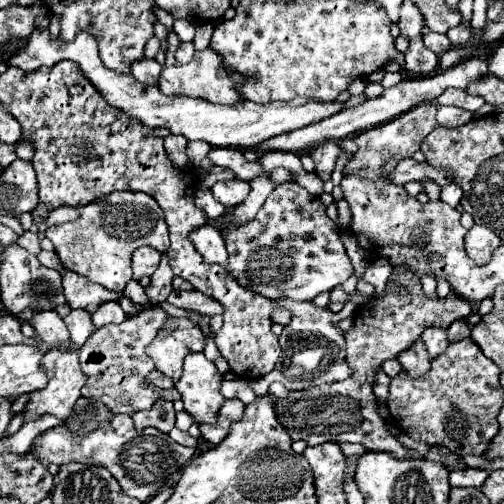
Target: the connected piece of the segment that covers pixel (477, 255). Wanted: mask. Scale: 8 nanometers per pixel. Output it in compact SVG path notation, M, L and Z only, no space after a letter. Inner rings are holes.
M474 226L466 234L466 252L480 266L492 258L496 246L500 246L500 238L486 226Z

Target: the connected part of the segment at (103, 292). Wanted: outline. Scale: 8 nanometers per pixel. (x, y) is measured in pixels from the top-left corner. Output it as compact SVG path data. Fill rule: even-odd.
M62 270L60 274L62 274L64 294L66 294L70 310L80 308L80 310L86 310L92 314L100 304L120 298L118 292L110 292L104 286L98 286L98 284L90 282L88 278L74 274L70 270Z

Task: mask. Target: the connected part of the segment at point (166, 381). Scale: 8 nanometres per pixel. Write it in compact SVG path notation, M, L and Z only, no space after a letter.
M152 370L152 372L148 374L148 380L144 380L144 386L148 386L148 384L152 384L152 386L156 386L156 388L174 388L174 382L172 382L168 376L160 374L158 370Z

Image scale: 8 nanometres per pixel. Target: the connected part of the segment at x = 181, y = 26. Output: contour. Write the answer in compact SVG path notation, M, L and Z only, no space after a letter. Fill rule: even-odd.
M184 18L184 20L174 20L174 32L178 34L180 40L190 42L194 38L194 22L192 18Z

